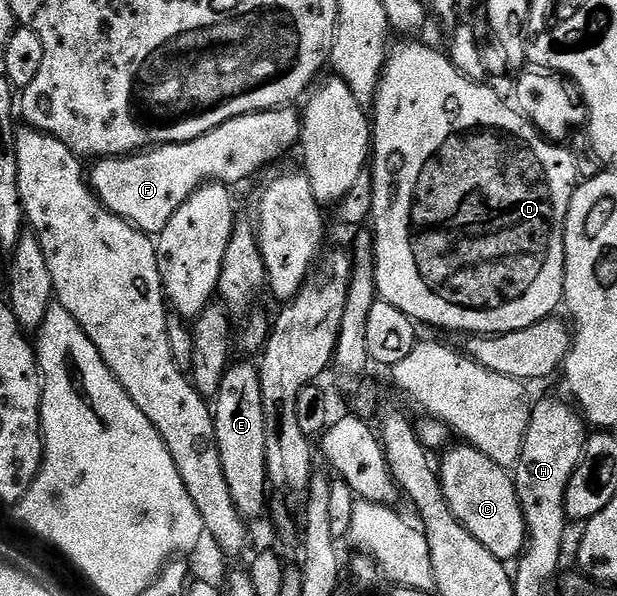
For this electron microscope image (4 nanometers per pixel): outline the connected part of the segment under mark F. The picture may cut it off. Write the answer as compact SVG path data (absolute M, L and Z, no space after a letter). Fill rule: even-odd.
M294 106L275 107L271 111L254 111L241 117L233 117L233 121L225 121L225 125L217 125L217 129L209 129L201 137L184 143L170 143L153 147L133 155L112 155L109 159L96 159L89 167L89 182L103 206L108 207L114 215L131 223L139 231L157 237L165 229L165 225L193 197L193 193L204 183L243 183L251 179L262 167L279 159L291 146L300 142L303 134L303 120Z

